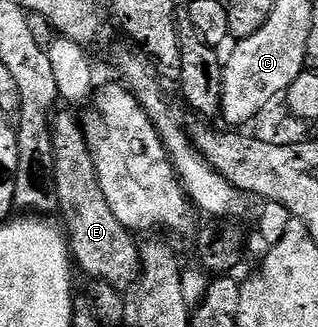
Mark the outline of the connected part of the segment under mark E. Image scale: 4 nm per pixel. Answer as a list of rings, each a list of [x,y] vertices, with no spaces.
[[[58,110],[52,116],[50,129],[54,149],[53,183],[56,187],[60,214],[65,214],[69,248],[76,266],[90,275],[90,280],[102,281],[115,288],[137,282],[141,278],[141,247],[131,232],[111,213],[107,197],[99,185],[95,161],[87,145],[82,120],[69,111]]]

